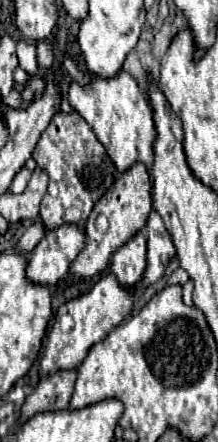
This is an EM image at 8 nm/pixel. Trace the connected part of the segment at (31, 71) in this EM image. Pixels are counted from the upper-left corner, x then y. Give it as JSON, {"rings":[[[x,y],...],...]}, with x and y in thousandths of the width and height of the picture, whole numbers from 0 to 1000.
{"rings":[[[106,90],[83,97],[83,138],[92,138],[92,152],[147,174],[174,165],[174,129],[165,129],[165,106],[119,106],[119,97]]]}

